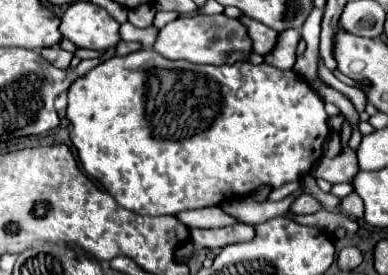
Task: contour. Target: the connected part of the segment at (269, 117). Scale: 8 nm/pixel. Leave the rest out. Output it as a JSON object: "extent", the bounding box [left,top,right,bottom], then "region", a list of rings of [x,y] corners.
{"extent":[67,54,329,216],"region":[[[127,54],[127,56],[113,56],[87,72],[83,78],[77,78],[69,92],[69,106],[67,118],[71,122],[71,142],[77,148],[81,164],[85,172],[97,180],[115,200],[119,206],[141,214],[141,216],[165,216],[165,214],[179,214],[183,210],[195,208],[209,208],[217,206],[227,198],[241,198],[255,194],[261,186],[279,188],[287,182],[301,180],[305,174],[311,172],[315,162],[323,156],[323,144],[329,136],[327,126],[327,112],[323,108],[321,96],[313,90],[309,82],[299,78],[293,70],[279,70],[269,64],[251,64],[251,62],[235,62],[231,66],[201,66],[191,64],[187,60],[167,60],[157,54]]]}

